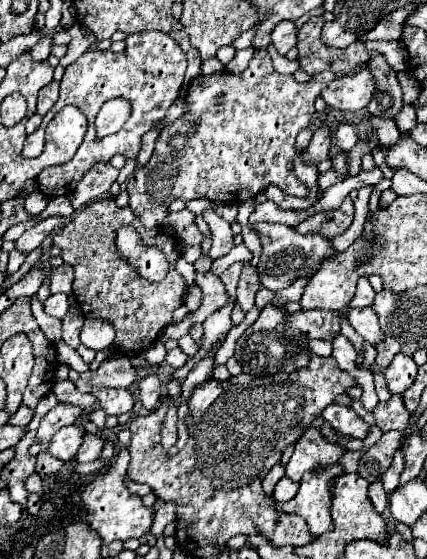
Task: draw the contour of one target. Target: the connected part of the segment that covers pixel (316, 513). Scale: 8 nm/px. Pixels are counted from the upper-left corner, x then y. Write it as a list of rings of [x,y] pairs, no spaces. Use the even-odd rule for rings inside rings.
[[[340,463],[310,471],[310,475],[302,477],[296,497],[286,503],[276,503],[276,509],[304,517],[310,533],[316,537],[332,531],[332,483],[340,475],[344,475],[344,467]]]

